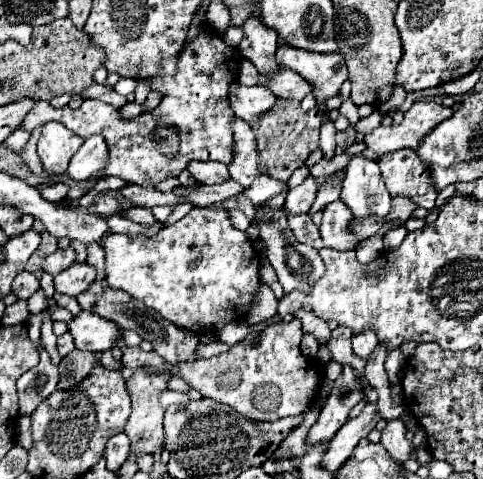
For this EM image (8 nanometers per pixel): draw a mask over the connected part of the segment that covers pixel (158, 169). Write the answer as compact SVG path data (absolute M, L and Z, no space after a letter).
M202 28L200 36L180 52L176 76L148 80L152 90L164 92L162 102L152 112L126 120L119 117L117 109L100 100L84 100L78 110L72 110L70 106L52 108L50 102L36 102L24 118L22 128L34 130L40 124L56 120L82 138L100 134L110 146L110 162L100 176L118 176L128 184L138 186L156 186L166 178L178 176L192 160L218 160L230 164L234 156L230 124L236 116L230 108L228 90L238 78L240 60L238 48L228 46L212 28Z

